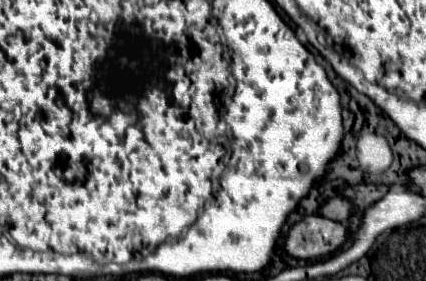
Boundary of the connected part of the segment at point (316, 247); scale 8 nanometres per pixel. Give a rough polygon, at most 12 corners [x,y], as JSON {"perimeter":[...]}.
{"perimeter":[[313,214],[289,228],[285,252],[319,258],[345,242],[343,224]]}

